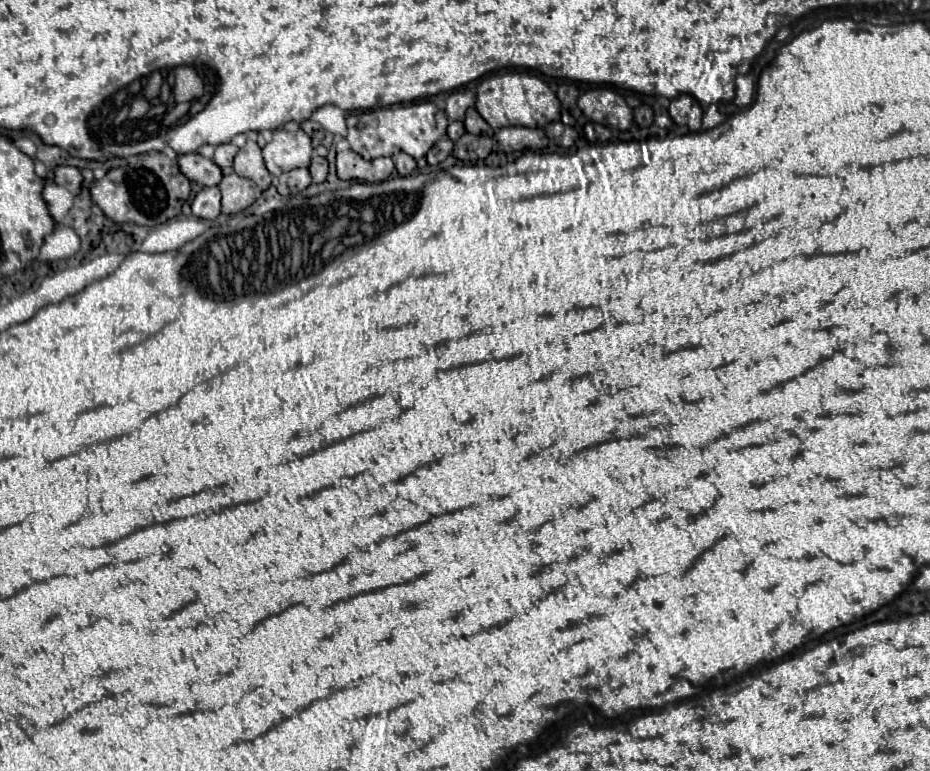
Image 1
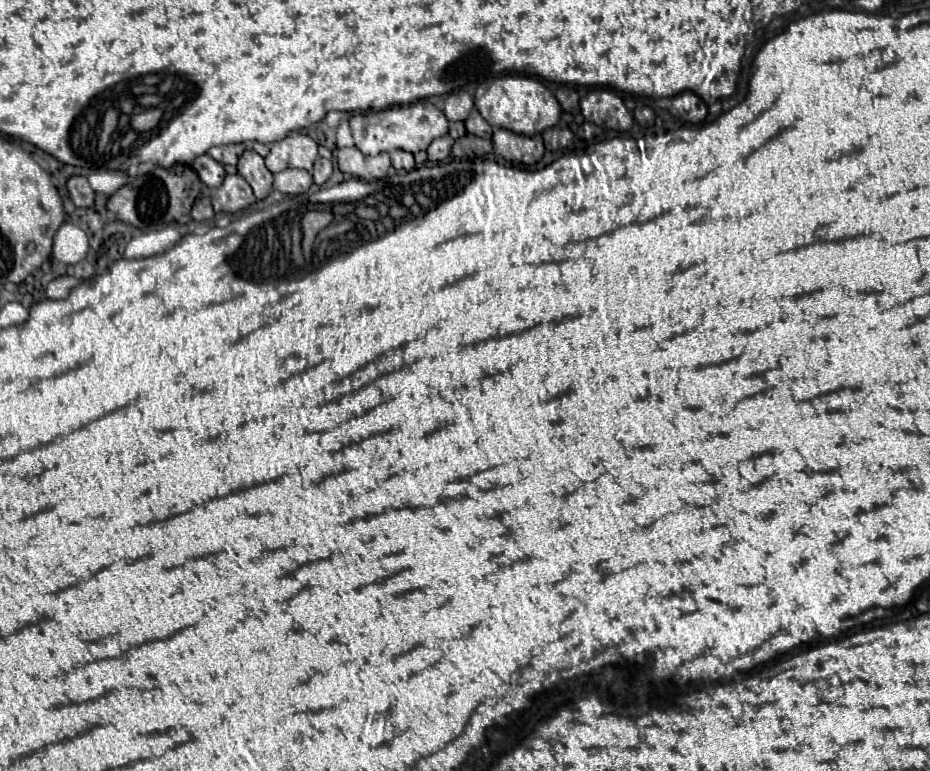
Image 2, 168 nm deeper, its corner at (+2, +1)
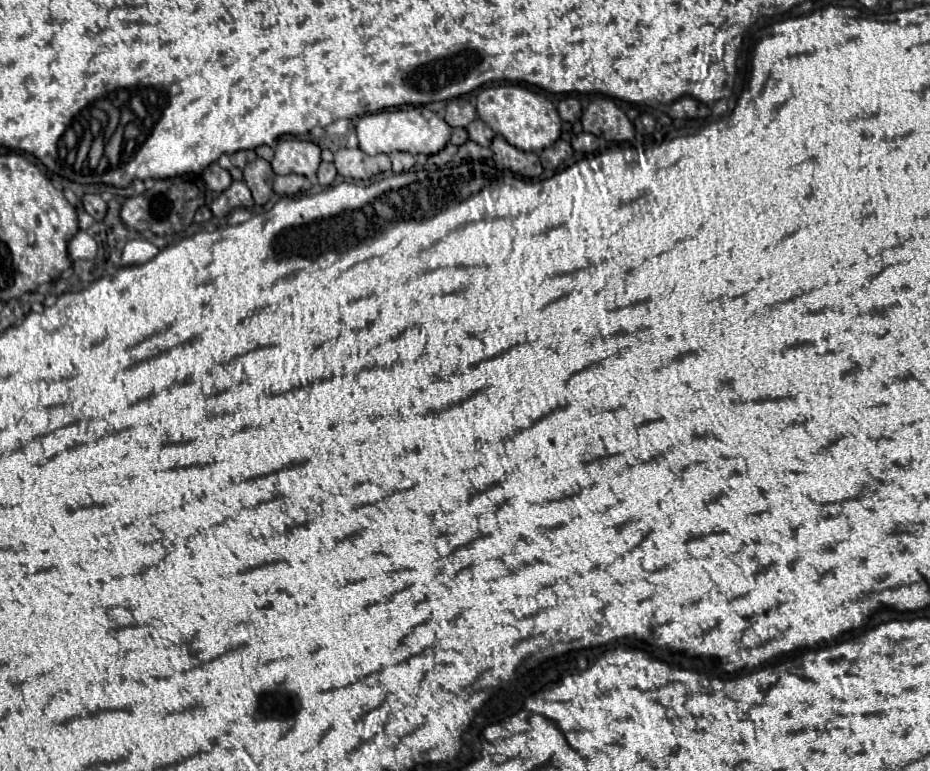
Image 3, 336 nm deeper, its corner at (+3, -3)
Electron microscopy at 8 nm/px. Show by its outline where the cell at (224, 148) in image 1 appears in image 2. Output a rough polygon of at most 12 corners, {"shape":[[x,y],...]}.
{"shape":[[227,145],[223,147],[223,163],[237,165],[239,155],[245,147]]}

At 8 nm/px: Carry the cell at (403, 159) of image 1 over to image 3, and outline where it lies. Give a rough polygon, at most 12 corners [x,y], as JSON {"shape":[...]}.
{"shape":[[392,153],[392,171],[402,173],[414,165],[408,153]]}

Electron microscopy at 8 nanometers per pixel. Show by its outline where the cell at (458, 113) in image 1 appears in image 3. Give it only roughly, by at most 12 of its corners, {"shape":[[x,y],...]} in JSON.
{"shape":[[464,97],[450,99],[446,123],[466,127],[476,119],[476,107]]}

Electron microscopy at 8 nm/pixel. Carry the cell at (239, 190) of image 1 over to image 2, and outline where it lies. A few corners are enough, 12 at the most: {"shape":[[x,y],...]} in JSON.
{"shape":[[227,175],[213,191],[213,209],[237,213],[255,203],[241,175]]}

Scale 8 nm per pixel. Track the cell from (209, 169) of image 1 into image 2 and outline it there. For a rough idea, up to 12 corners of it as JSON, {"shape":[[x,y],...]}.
{"shape":[[199,155],[191,169],[207,187],[225,179],[223,165],[209,155]]}

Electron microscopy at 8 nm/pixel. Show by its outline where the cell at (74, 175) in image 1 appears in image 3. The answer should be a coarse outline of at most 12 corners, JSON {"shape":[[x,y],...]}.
{"shape":[[84,195],[82,203],[96,221],[106,217],[108,205],[98,195]]}

